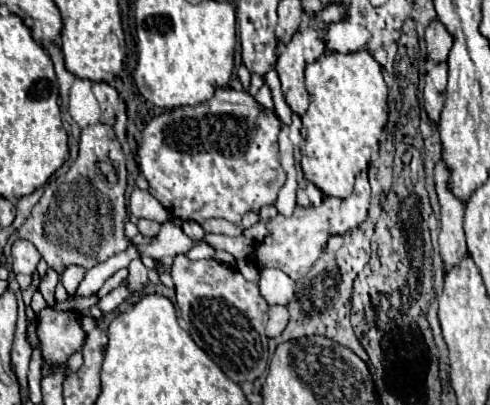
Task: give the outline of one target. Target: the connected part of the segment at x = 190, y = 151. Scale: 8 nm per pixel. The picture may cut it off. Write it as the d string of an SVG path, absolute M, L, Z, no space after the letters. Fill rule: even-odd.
M219 89L215 91L213 99L205 101L205 103L199 103L195 107L177 107L177 109L171 109L171 111L165 111L163 115L155 117L151 123L147 123L145 131L143 131L143 141L141 141L141 147L137 151L137 157L139 157L139 169L141 173L145 175L145 179L149 181L149 193L173 215L173 217L179 217L183 221L197 221L197 223L203 223L207 219L213 219L213 217L221 217L221 219L227 219L235 225L241 223L241 217L247 213L247 211L259 211L261 207L265 205L273 205L275 199L277 199L277 193L279 189L283 187L285 183L285 171L279 163L279 143L277 143L277 137L279 137L279 129L281 129L281 121L277 119L277 115L273 111L265 111L247 91L233 91L233 89Z

